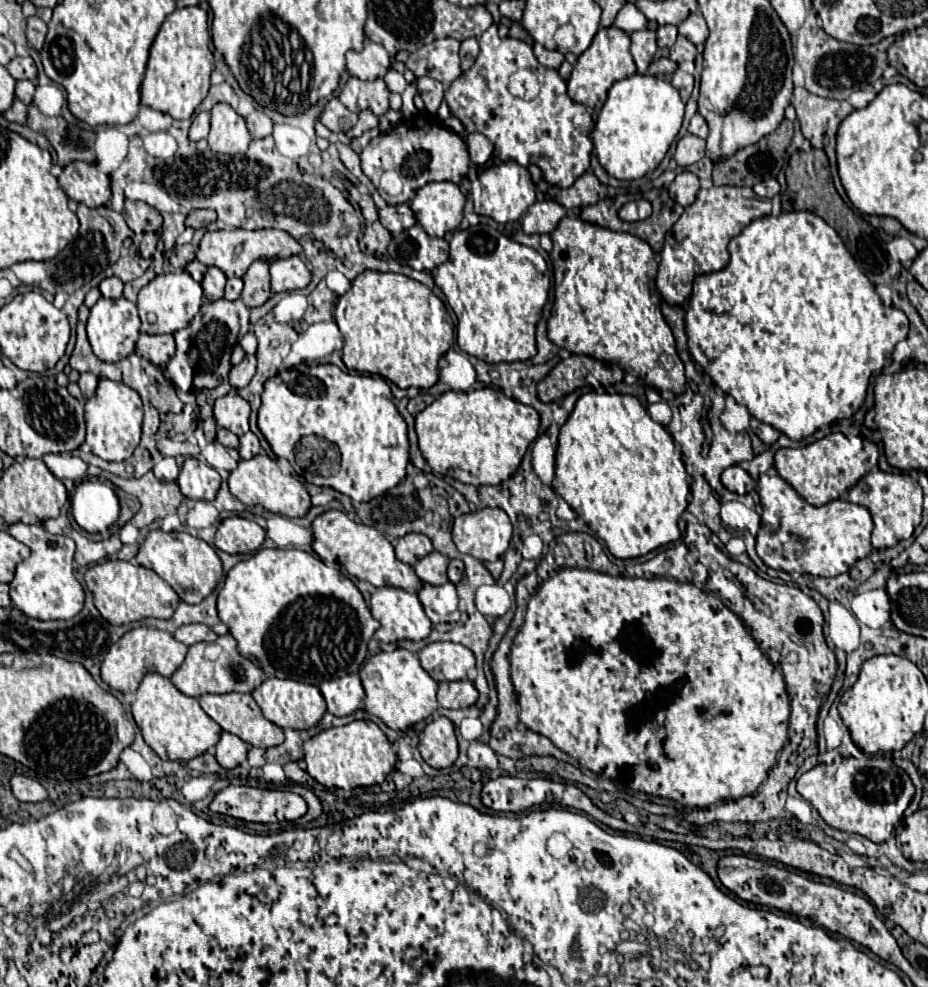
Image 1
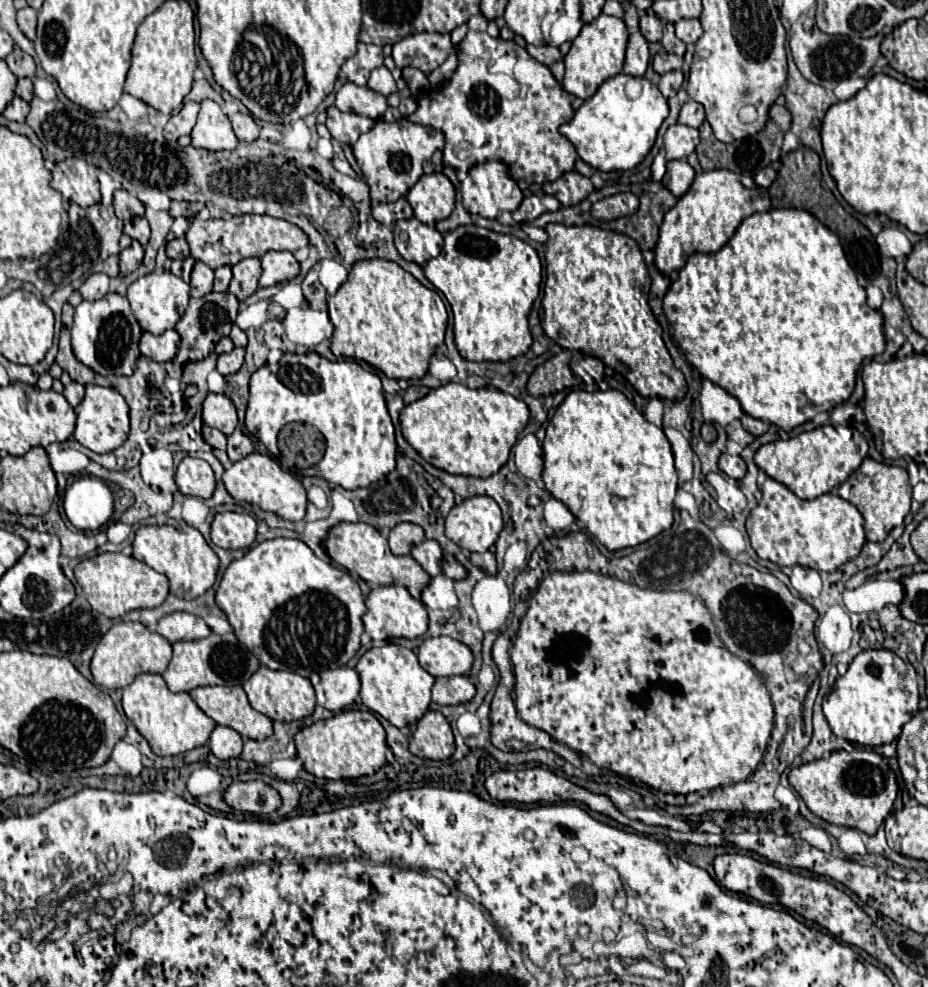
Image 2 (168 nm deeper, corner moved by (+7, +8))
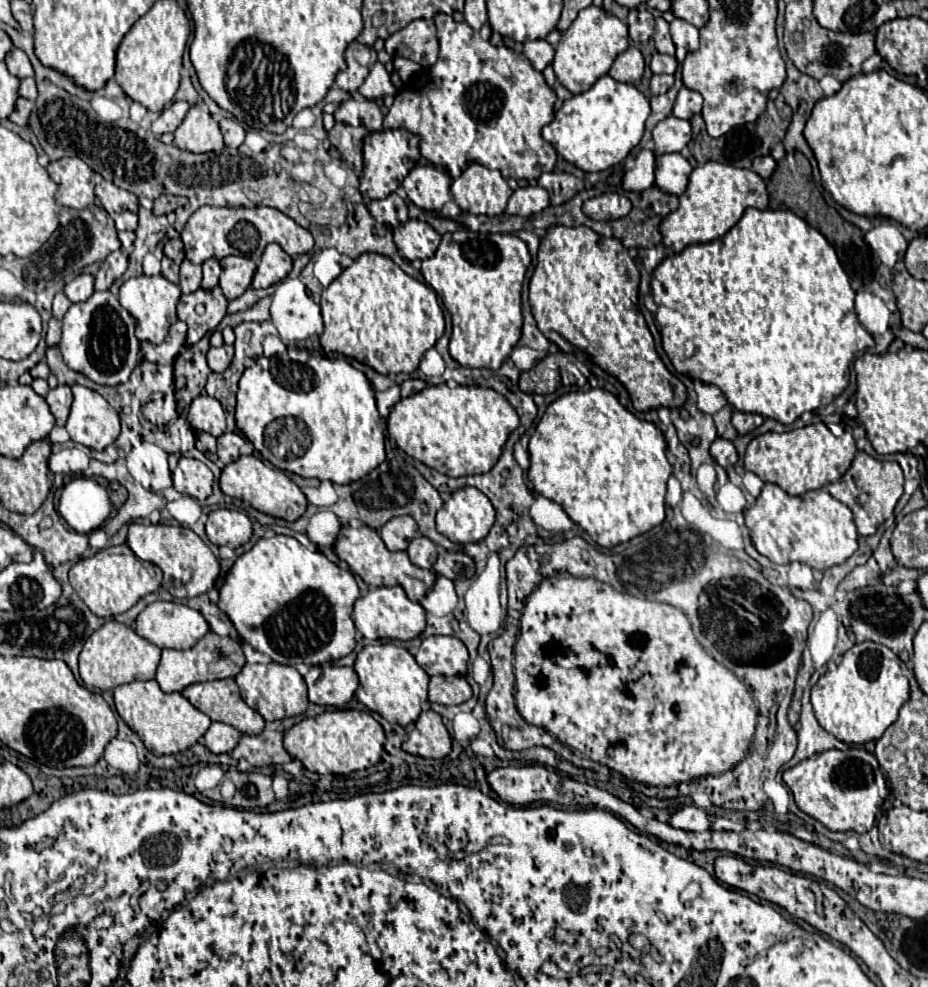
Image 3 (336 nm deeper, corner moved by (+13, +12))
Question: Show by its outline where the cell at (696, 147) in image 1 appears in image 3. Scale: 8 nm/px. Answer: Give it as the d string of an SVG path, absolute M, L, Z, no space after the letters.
M670 115L654 127L652 137L656 143L656 149L654 149L656 155L678 153L692 139L692 127L690 127L690 121L684 121L684 119Z

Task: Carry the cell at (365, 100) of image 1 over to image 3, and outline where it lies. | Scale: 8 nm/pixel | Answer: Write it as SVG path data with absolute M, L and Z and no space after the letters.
M352 95L338 105L338 109L334 111L334 119L348 125L364 125L368 131L378 131L382 129L384 115L378 103L360 95Z

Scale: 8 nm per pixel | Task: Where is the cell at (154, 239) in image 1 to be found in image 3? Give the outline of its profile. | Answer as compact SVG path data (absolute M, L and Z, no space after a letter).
M122 249L110 253L104 259L100 271L96 273L96 285L94 285L94 289L96 291L106 291L114 283L114 279L118 279L118 277L124 275L126 269L128 269L128 255Z

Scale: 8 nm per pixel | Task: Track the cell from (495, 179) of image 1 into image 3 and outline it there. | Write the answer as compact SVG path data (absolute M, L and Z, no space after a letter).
M470 163L451 183L454 201L464 213L500 215L512 195L512 189L498 171L480 163Z

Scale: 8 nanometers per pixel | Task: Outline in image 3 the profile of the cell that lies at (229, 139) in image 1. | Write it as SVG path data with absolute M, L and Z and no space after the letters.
M192 105L174 133L174 145L192 153L208 153L220 151L224 147L224 137L210 111L206 107Z

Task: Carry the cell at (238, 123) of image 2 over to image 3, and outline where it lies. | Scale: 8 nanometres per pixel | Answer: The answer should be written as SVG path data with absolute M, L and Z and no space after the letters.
M234 117L222 119L220 127L222 127L222 135L224 135L224 141L226 141L228 147L240 147L244 143L246 131L244 131L244 127Z

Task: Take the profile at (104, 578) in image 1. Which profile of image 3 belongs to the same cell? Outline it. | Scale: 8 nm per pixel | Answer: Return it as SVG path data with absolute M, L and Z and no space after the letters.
M118 545L106 547L96 555L74 563L70 569L70 585L94 615L114 617L134 607L148 593L158 591L162 585L162 571L156 565L136 557L128 545Z

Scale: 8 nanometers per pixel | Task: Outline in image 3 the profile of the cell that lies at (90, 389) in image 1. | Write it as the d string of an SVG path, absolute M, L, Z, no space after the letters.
M58 385L56 389L50 389L50 393L46 395L46 401L50 405L50 411L54 411L56 423L60 427L66 425L68 413L70 413L70 405L72 405L72 389L68 385Z

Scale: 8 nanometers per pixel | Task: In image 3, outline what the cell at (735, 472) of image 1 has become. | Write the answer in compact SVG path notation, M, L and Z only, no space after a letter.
M718 437L718 439L712 443L710 455L712 455L714 461L716 461L718 465L722 465L722 467L736 465L736 461L738 461L738 453L736 453L732 441L726 441L726 439L722 439L722 437Z

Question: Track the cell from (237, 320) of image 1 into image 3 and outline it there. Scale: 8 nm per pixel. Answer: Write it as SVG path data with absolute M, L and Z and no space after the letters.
M220 287L198 289L190 295L182 295L178 303L178 319L188 325L186 347L198 343L206 333L214 331L226 315L228 299Z

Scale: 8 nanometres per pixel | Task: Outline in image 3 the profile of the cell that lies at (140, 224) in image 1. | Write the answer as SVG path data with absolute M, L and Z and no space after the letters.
M102 183L96 187L96 195L100 197L104 209L110 215L122 213L122 211L132 211L138 213L138 197L130 191L124 191L120 187L116 187L114 183Z

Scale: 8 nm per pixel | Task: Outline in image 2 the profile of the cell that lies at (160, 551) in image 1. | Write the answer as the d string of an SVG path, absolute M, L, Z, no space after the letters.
M144 525L136 531L134 537L134 557L138 561L144 561L158 573L166 575L170 581L170 593L174 593L180 599L196 599L202 593L206 593L214 581L220 567L218 555L212 551L212 547L206 543L202 533L188 525Z

